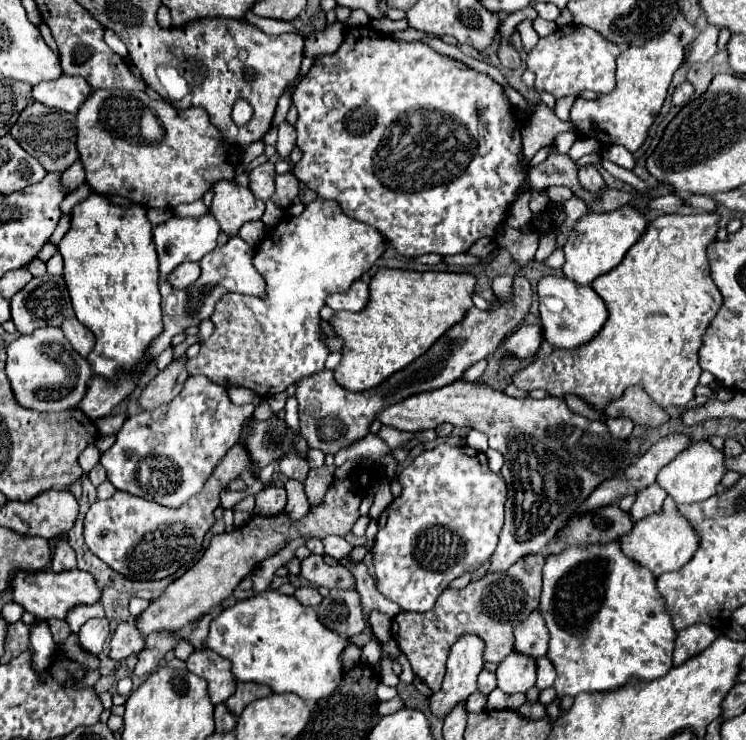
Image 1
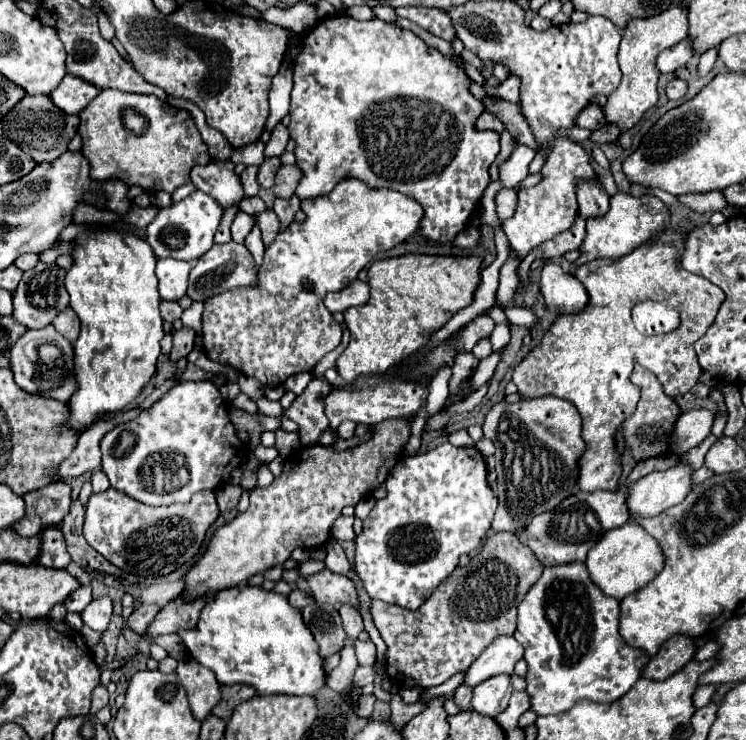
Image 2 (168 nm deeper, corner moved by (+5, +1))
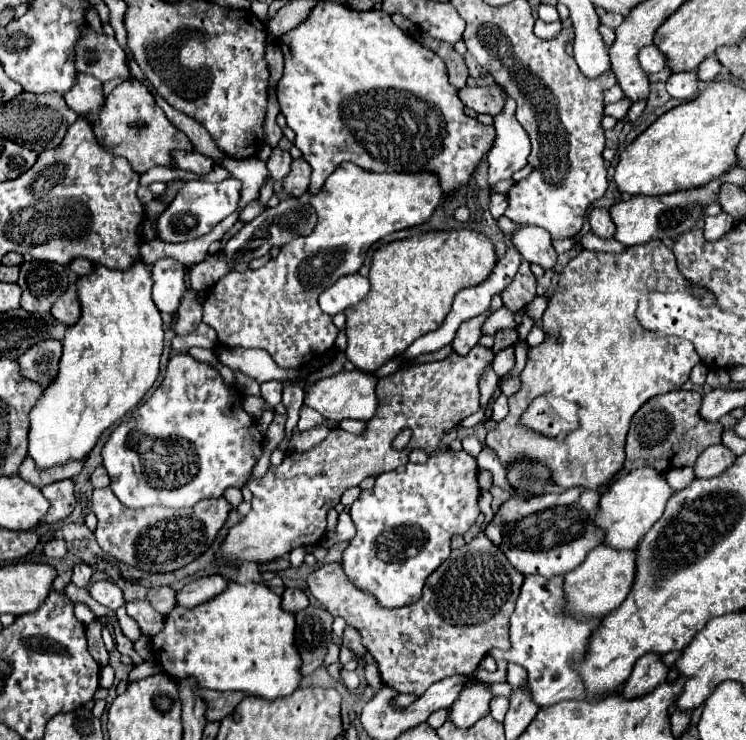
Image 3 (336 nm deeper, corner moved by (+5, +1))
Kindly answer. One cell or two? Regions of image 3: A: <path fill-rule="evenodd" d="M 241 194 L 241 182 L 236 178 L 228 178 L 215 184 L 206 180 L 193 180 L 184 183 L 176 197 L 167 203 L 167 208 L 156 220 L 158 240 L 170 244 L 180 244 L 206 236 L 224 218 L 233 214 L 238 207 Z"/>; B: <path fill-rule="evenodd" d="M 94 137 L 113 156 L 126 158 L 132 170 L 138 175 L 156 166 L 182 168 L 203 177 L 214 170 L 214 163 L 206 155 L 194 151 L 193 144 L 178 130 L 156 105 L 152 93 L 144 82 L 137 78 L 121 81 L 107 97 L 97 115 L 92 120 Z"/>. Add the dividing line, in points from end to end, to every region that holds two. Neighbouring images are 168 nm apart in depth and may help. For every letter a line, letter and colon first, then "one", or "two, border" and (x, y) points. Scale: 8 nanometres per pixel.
A: one
B: two, border (193, 151), (177, 149), (172, 154), (176, 166)

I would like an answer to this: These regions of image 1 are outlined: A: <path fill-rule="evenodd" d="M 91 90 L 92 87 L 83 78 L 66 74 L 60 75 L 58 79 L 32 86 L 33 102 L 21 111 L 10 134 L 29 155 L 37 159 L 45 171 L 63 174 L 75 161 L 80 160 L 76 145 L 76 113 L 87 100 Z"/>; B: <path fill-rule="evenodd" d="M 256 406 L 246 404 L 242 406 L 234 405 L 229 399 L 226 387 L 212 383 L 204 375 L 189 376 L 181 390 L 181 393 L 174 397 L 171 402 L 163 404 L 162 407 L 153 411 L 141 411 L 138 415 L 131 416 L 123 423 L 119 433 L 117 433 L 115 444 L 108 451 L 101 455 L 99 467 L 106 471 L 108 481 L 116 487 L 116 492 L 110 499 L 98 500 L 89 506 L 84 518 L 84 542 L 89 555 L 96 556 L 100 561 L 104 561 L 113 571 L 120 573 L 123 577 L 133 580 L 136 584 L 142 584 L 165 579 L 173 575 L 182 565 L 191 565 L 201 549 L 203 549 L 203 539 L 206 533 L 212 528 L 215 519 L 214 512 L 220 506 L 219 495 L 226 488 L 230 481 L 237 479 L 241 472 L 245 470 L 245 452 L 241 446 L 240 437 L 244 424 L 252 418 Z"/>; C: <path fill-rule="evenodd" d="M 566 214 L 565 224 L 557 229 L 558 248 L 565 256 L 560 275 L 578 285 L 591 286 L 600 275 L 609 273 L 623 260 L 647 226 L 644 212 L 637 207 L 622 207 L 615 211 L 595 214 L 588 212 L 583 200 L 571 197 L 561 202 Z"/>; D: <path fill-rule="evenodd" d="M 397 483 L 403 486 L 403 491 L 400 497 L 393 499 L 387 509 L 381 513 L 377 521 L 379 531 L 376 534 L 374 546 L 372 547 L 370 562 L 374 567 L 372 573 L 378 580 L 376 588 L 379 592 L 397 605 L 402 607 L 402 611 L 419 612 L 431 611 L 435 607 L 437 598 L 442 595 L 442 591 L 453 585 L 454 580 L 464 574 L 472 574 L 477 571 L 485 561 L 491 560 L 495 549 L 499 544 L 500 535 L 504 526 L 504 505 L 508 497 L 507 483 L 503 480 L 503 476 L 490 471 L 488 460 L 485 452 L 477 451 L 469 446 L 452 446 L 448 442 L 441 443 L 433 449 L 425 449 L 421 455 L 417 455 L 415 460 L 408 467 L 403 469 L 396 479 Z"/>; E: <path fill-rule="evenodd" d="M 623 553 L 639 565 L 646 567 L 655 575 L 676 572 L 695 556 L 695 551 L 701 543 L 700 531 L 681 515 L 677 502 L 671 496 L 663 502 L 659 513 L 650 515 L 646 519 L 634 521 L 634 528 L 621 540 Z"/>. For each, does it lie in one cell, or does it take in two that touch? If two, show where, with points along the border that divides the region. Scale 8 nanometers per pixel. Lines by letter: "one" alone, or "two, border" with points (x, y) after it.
A: two, border (33, 101), (54, 108), (75, 114)
B: two, border (240, 444), (236, 443), (215, 464), (201, 490), (179, 506), (164, 506), (116, 490)
C: two, border (587, 212), (574, 223), (562, 247)
D: one
E: one

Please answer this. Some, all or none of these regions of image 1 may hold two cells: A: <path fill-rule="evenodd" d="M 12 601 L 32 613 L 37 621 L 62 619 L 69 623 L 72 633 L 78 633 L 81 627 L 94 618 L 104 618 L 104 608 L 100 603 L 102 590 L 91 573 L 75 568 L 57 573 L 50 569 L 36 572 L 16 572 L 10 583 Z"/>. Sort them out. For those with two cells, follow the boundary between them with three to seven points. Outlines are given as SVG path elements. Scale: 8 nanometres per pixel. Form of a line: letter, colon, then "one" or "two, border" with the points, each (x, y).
A: two, border (99, 602), (77, 604), (66, 613), (66, 619)

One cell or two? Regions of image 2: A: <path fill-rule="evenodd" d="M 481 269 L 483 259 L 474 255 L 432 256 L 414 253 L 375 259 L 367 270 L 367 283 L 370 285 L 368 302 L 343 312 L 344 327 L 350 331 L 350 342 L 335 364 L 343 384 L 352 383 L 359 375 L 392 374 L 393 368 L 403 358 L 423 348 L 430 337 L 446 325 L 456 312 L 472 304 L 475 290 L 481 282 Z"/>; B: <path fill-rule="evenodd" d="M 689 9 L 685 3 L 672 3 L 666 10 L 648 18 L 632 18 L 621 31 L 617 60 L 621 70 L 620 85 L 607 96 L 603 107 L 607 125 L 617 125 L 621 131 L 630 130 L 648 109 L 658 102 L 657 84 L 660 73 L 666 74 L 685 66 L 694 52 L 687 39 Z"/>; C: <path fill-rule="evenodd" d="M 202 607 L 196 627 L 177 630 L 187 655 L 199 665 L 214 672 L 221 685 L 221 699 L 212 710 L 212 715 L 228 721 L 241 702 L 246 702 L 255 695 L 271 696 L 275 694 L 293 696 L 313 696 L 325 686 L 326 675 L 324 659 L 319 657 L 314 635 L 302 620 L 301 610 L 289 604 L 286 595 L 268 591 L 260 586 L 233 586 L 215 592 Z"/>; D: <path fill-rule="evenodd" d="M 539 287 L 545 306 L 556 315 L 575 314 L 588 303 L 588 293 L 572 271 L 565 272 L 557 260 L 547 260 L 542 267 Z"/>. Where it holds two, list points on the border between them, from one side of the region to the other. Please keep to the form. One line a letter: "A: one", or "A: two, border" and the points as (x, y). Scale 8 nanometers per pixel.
A: one
B: two, border (686, 39), (663, 49), (655, 57), (654, 68), (659, 73)
C: two, border (221, 685), (233, 683), (246, 684), (257, 694)
D: one

